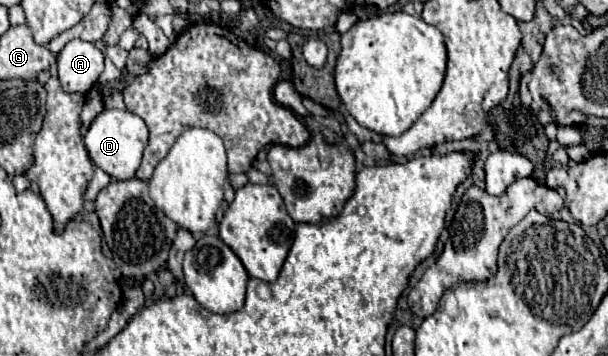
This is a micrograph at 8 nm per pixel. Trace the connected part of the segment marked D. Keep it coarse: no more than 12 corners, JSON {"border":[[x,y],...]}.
{"border":[[104,109],[82,137],[90,161],[132,179],[146,123]]}

